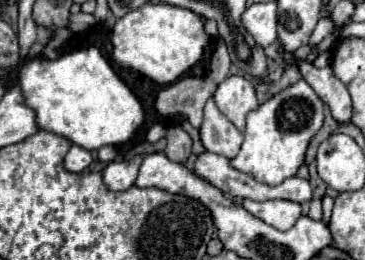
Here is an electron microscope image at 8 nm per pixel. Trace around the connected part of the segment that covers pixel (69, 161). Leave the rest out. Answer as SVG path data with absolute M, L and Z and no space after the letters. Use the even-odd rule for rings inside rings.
M72 145L64 157L64 167L72 173L82 173L90 163L92 163L92 155L78 145Z

